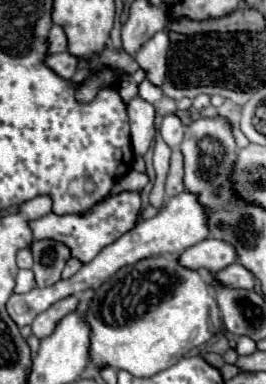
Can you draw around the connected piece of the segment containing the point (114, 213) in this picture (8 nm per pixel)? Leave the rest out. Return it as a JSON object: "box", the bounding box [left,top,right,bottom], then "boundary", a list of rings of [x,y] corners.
{"box":[31,193,141,263],"boundary":[[[119,193],[115,197],[105,197],[101,203],[97,203],[95,207],[91,207],[89,211],[85,211],[81,215],[57,217],[55,213],[49,213],[45,217],[39,217],[39,219],[31,221],[31,229],[33,229],[35,239],[49,237],[55,241],[65,241],[65,245],[69,245],[73,257],[77,257],[83,263],[89,263],[105,245],[109,245],[117,237],[121,237],[121,233],[125,233],[125,229],[133,229],[133,225],[139,219],[139,211],[141,211],[139,193]]]}

